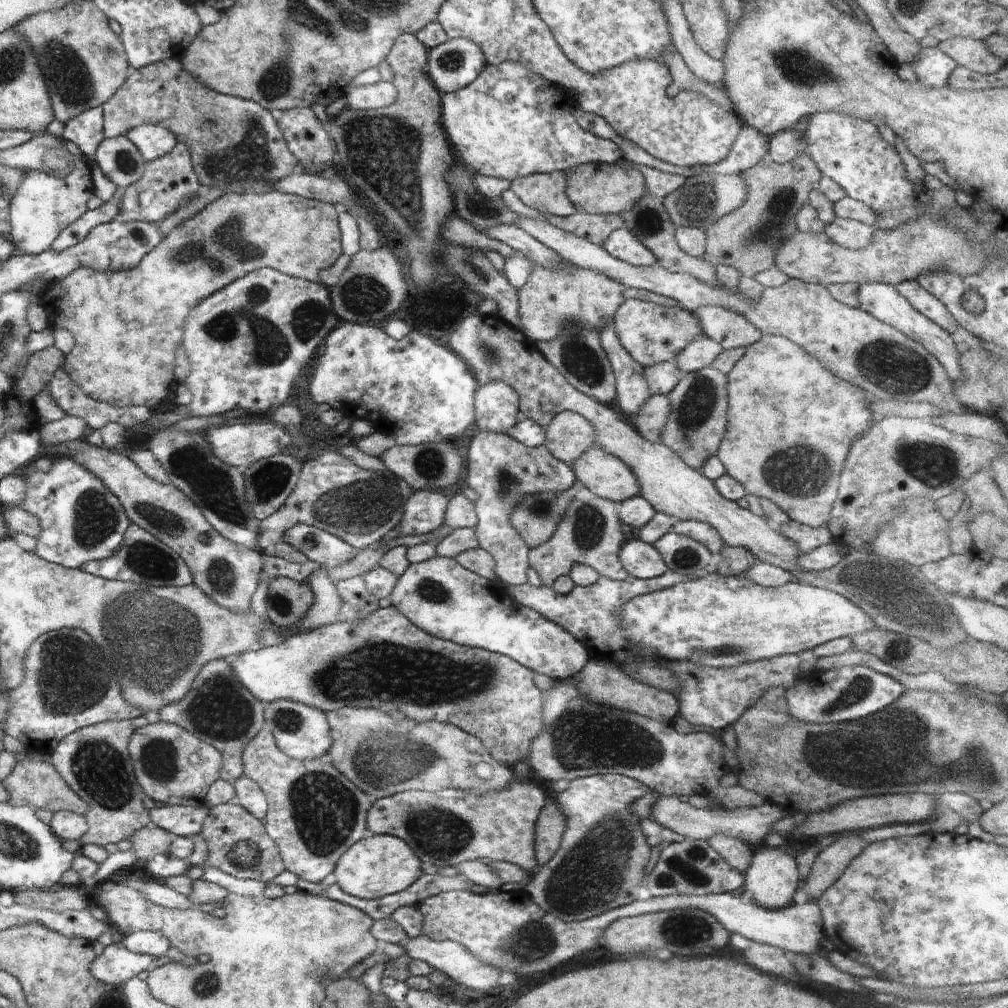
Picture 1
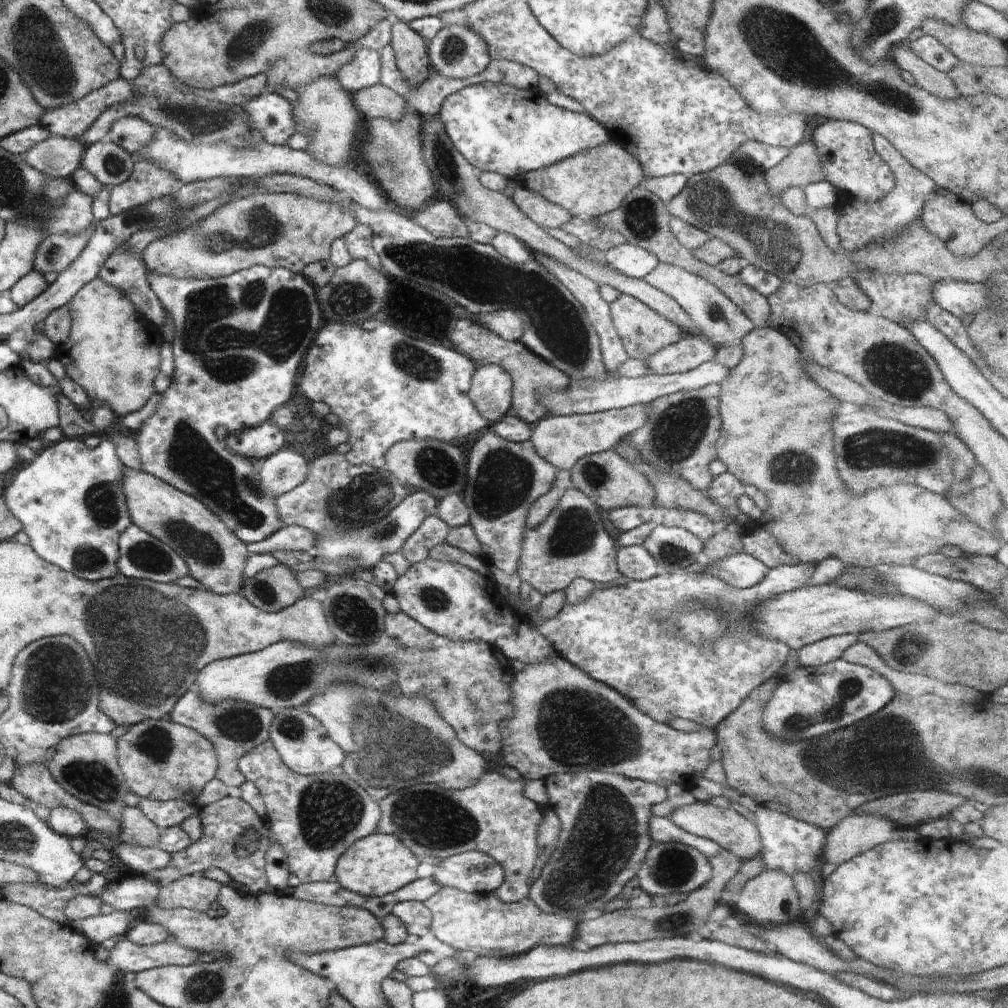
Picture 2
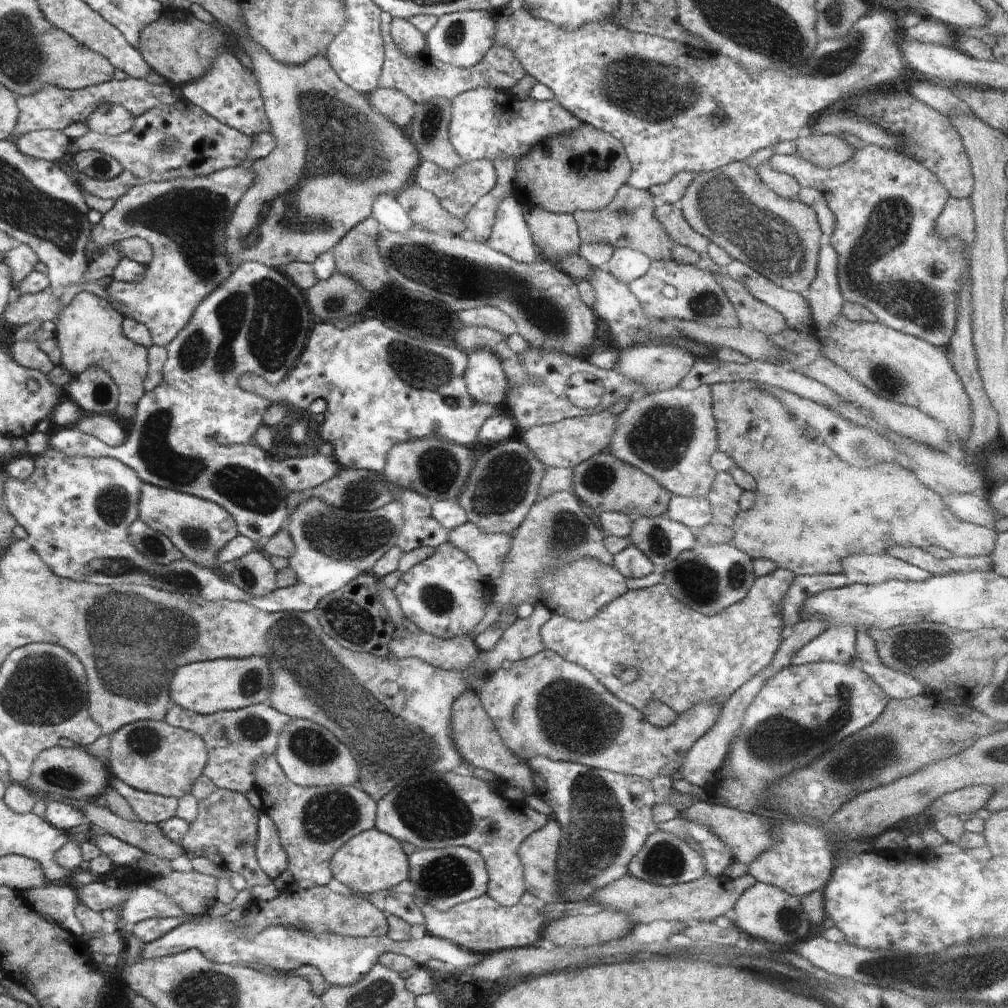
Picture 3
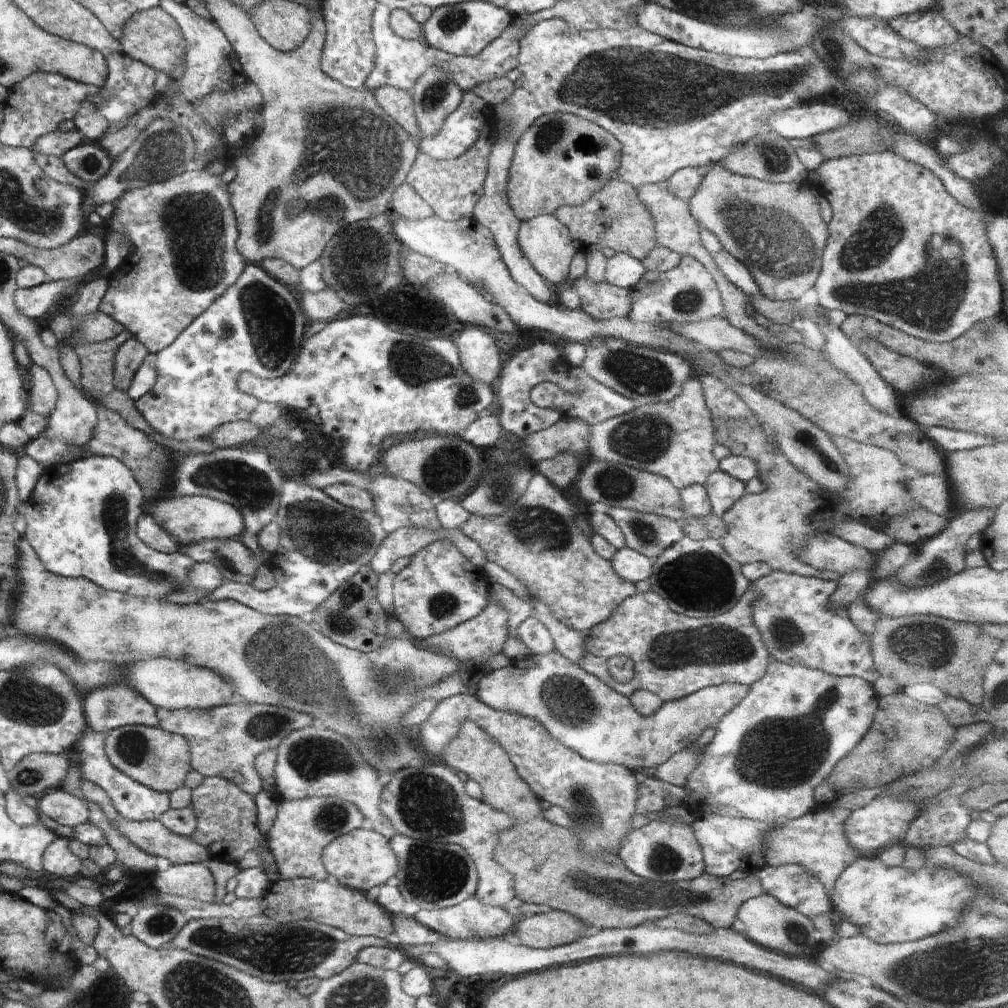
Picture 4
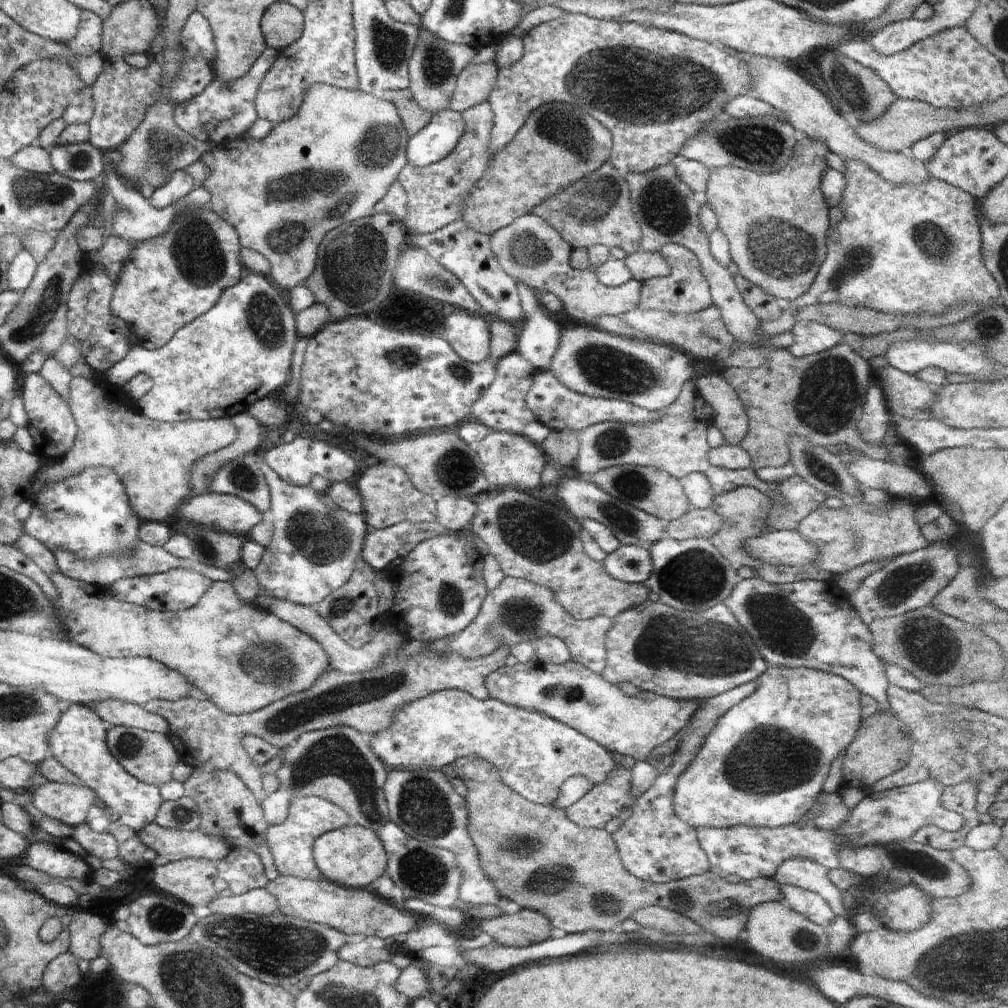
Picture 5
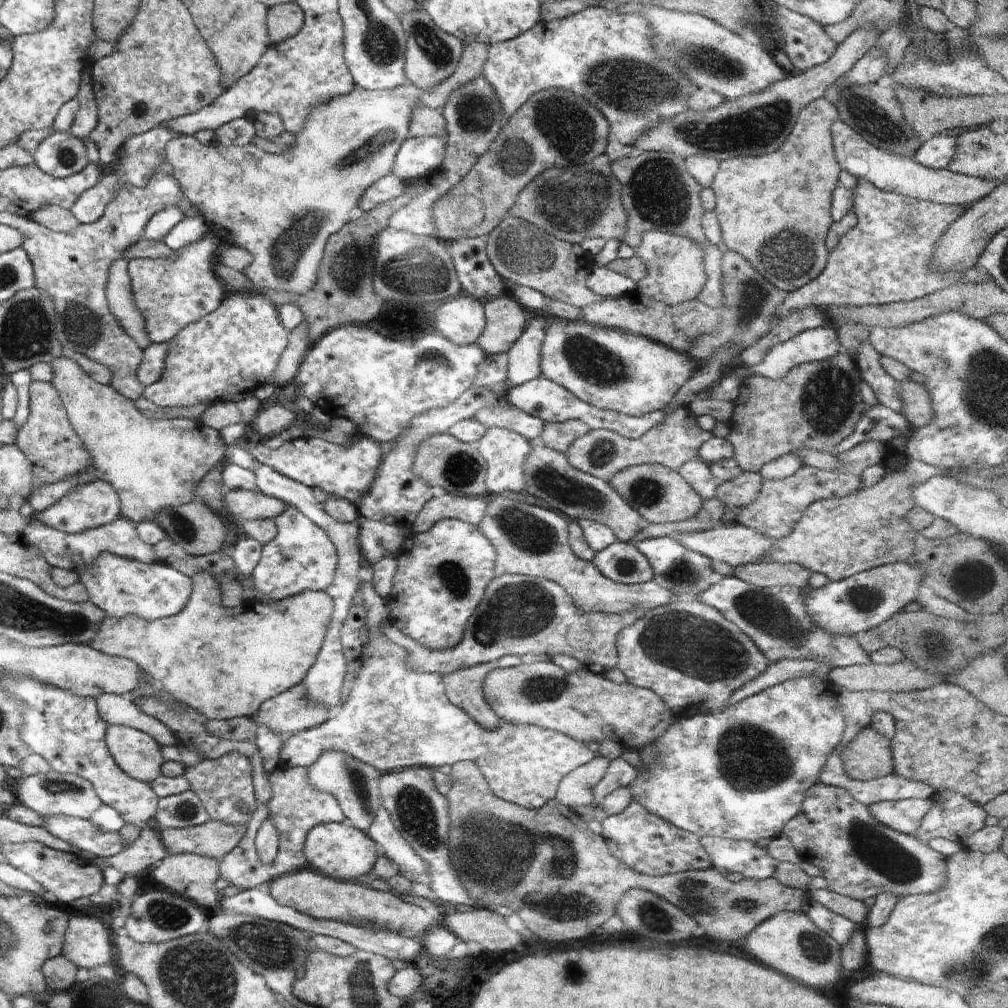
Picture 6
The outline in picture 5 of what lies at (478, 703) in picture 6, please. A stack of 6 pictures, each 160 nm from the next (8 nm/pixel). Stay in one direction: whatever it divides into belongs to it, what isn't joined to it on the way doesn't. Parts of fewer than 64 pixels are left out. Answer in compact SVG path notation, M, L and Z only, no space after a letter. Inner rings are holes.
M409 639L397 651L384 653L383 659L369 671L348 674L329 667L309 689L285 696L251 713L227 713L210 701L198 702L192 698L178 702L154 699L143 707L169 723L168 735L178 750L180 762L193 769L236 773L262 802L266 795L260 767L252 762L244 748L243 740L248 735L260 737L279 748L293 745L304 733L342 725L355 728L364 737L375 735L390 728L407 704L436 691L458 689L478 700L488 698L487 676L504 667L506 657L511 654L510 646L500 645L489 655L465 659L454 651L439 655L432 650L433 644Z

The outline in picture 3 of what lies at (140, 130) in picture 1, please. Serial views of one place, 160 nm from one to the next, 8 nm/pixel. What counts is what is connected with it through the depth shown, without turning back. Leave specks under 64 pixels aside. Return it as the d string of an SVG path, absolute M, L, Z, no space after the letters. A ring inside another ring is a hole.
M98 104L84 124L88 124L88 132L119 136L132 128L133 118L129 114L121 114L116 104Z

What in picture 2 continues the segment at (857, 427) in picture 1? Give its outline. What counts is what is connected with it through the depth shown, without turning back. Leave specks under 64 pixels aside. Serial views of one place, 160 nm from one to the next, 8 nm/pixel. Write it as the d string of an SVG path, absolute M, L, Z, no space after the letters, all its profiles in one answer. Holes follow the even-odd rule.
M768 328L753 329L741 342L743 348L743 358L740 363L730 369L728 376L722 380L720 386L719 397L719 414L721 418L720 437L716 442L717 459L719 459L727 469L728 473L732 473L744 484L754 484L768 500L768 508L764 508L762 516L757 520L757 523L762 526L760 530L768 530L774 538L780 540L780 544L784 546L784 550L792 556L798 558L800 564L815 564L822 562L828 558L838 558L841 564L846 569L852 567L872 567L878 564L896 564L896 566L913 566L914 562L920 556L939 553L946 546L954 546L962 550L962 556L972 557L988 556L995 557L999 548L1003 545L1001 540L996 540L990 532L984 532L982 528L978 528L974 522L970 522L968 518L963 517L954 506L946 500L945 495L938 495L924 488L920 488L916 484L894 484L894 486L884 486L870 490L862 496L854 496L850 492L850 488L846 486L848 482L844 482L840 478L838 468L835 462L835 453L832 452L834 440L832 440L832 426L830 426L830 416L832 412L839 408L842 404L830 392L826 392L824 388L820 388L814 380L808 378L808 374L802 368L800 352L794 347L794 344L778 330Z

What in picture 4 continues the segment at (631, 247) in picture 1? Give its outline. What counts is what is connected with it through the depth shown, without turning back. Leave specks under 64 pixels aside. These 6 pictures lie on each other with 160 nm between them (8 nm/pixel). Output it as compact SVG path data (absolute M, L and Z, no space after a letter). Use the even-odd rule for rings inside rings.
M615 253L607 258L605 277L611 285L635 290L647 271L644 263L626 253Z

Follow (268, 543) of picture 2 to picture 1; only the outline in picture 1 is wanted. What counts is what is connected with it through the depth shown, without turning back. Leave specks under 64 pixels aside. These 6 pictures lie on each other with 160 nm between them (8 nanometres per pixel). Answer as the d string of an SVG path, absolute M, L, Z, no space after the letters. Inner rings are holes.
M294 524L284 534L284 542L305 554L309 560L324 564L327 570L347 563L358 552L340 537L304 524Z

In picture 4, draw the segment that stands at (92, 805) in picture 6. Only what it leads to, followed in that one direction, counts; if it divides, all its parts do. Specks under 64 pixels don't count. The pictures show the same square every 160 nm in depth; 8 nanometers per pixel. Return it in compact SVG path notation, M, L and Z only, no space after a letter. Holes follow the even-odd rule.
M52 789L46 793L37 806L37 811L46 814L54 822L75 827L90 819L88 804L84 800L62 789Z

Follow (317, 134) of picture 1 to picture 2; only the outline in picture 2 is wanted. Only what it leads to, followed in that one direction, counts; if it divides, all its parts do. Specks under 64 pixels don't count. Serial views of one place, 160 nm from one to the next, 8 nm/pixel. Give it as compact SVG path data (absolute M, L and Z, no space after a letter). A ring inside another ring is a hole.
M268 88L260 92L254 100L240 104L242 112L248 116L252 128L260 132L263 140L272 145L283 145L294 135L294 112L292 104Z

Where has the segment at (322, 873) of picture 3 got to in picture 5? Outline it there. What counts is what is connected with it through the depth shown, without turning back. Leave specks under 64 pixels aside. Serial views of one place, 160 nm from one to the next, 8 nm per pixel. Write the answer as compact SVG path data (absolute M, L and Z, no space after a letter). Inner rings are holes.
M307 796L292 799L288 816L280 824L270 825L267 828L266 840L276 870L280 875L290 875L301 879L326 879L314 860L314 841L328 831L345 827L351 823L348 814L328 799Z

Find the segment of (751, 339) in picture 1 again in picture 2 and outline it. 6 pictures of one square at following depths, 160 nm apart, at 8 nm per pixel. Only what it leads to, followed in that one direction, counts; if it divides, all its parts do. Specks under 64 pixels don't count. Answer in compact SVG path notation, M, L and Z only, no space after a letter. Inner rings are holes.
M659 262L643 280L676 300L676 303L694 320L696 328L700 328L704 338L716 348L739 343L754 329L754 324L740 311L740 308L737 308L736 304L724 296L714 284L687 272L680 266Z

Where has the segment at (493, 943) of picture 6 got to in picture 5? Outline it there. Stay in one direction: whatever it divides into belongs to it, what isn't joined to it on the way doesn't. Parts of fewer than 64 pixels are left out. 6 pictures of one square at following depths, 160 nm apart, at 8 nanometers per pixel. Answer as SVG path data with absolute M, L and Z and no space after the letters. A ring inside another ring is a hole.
M528 911L528 918L520 919L520 914L505 915L502 914L497 918L480 920L480 930L488 932L498 943L509 947L527 947L530 944L538 944L546 940L552 926L548 923L547 918L536 911Z

